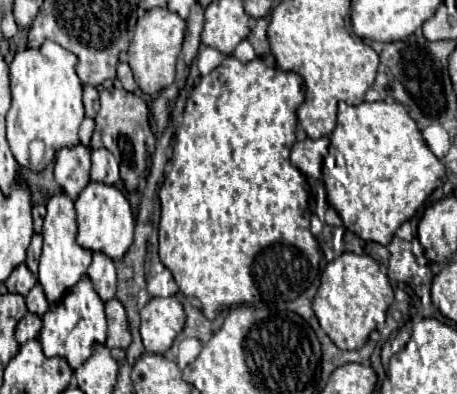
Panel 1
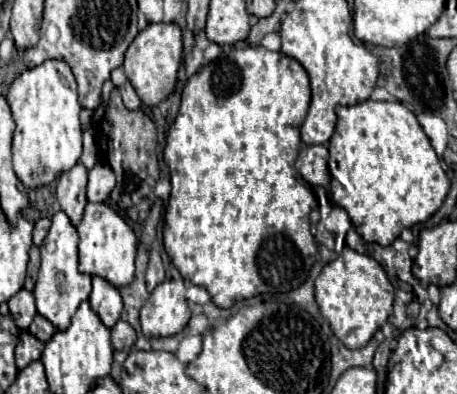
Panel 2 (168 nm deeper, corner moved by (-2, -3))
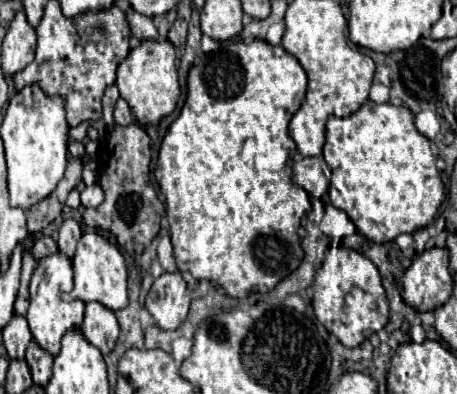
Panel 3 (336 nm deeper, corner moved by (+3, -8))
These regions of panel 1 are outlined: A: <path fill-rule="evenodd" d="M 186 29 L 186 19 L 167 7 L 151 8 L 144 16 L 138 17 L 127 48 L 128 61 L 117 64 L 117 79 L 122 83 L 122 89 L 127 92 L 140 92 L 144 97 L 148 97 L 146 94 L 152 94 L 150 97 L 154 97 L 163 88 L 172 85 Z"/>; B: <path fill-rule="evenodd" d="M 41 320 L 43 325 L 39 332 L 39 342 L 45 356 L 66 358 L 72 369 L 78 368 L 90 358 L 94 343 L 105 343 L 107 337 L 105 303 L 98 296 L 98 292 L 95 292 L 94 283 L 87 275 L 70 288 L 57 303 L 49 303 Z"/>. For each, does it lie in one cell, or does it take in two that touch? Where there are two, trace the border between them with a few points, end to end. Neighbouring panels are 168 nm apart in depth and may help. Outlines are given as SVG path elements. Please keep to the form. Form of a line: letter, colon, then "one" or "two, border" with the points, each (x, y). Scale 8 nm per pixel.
A: two, border (127, 62), (133, 77), (139, 91)
B: one

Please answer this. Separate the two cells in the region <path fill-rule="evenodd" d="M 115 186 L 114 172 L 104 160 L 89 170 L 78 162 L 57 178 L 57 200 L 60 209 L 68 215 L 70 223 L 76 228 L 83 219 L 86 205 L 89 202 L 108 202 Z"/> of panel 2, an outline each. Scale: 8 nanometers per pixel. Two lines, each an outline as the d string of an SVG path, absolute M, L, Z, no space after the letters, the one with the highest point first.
M101 160L93 169L89 169L86 186L87 200L91 203L105 203L110 198L110 192L116 186L112 168Z
M78 162L57 178L56 193L60 209L68 215L74 228L83 219L85 207L89 203L86 194L88 173L87 167Z

